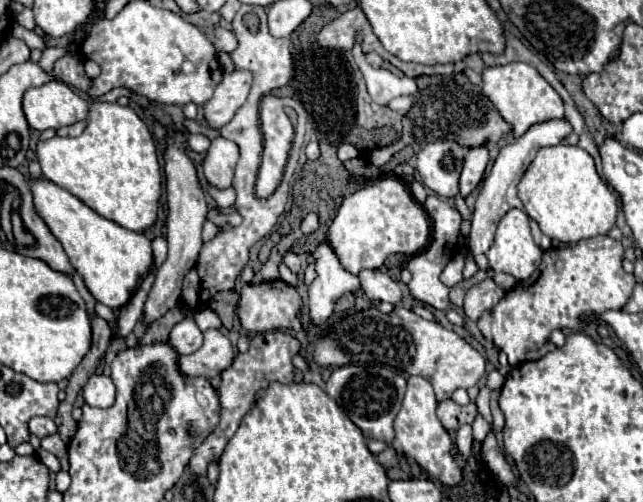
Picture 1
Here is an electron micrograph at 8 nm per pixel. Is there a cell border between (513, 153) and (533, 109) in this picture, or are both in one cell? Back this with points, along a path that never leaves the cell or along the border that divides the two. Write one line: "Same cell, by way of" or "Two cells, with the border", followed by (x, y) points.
Two cells, with the border (516, 139), (520, 138), (520, 136), (523, 136), (532, 126), (535, 126), (536, 124), (542, 122), (549, 122), (550, 120), (565, 119)

